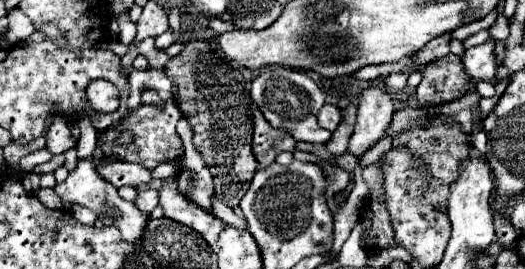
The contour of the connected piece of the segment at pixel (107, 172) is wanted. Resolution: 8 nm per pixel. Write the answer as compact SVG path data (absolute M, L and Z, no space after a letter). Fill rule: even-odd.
M93 159L99 175L107 179L107 183L113 183L115 187L123 185L137 185L137 183L149 183L151 181L151 171L145 169L143 165L137 163L103 163L103 159Z

